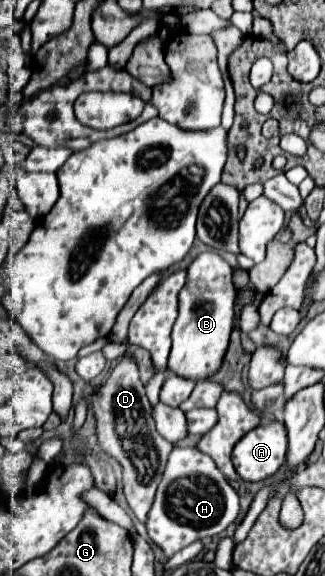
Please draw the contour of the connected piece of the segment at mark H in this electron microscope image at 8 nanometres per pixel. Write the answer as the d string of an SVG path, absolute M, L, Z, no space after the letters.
M174 446L168 456L162 482L156 490L154 504L146 520L146 530L150 540L162 548L166 558L170 558L194 540L224 532L236 520L238 512L238 494L226 476L216 468L212 458L196 448Z

